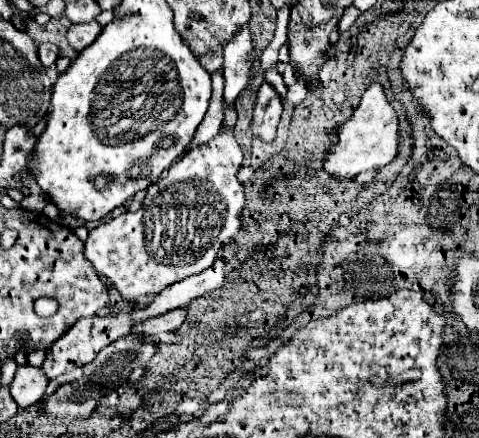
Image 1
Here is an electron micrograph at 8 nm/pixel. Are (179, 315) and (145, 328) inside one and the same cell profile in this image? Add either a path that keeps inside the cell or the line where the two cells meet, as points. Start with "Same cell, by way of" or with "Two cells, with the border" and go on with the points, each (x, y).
Same cell, by way of (162, 325)

